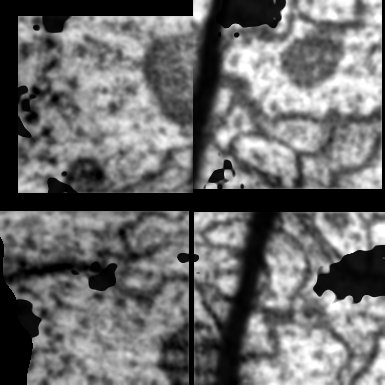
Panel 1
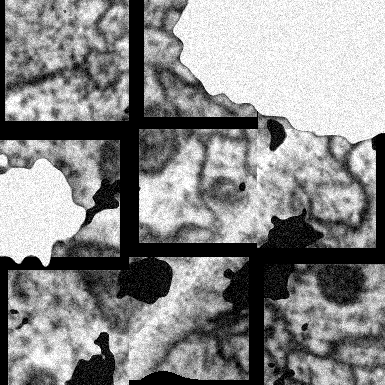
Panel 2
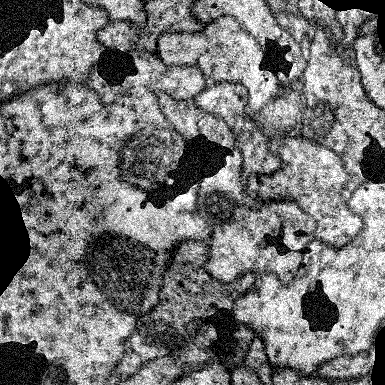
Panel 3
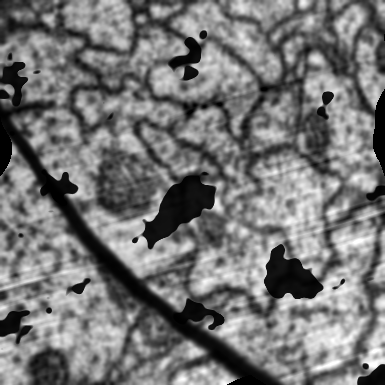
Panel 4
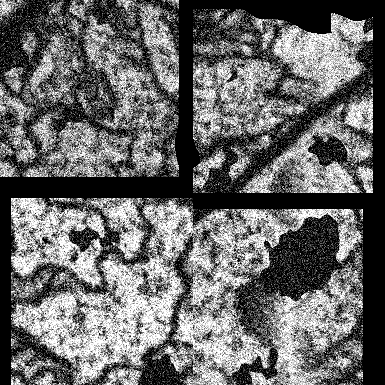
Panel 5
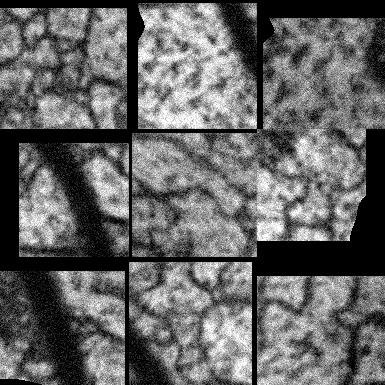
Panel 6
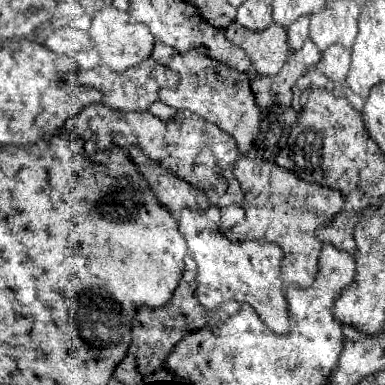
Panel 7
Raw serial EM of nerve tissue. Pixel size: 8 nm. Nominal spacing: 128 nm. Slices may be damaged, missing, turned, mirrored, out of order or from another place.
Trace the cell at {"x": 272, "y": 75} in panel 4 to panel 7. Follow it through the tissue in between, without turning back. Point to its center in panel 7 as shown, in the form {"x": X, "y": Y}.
{"x": 175, "y": 23}

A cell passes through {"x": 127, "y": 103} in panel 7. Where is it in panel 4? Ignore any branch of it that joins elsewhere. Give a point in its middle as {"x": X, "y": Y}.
{"x": 154, "y": 46}

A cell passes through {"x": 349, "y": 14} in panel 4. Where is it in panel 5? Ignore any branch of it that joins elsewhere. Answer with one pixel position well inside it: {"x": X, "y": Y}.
{"x": 126, "y": 0}

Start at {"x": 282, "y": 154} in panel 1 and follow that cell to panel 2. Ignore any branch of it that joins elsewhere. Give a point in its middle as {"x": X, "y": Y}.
{"x": 326, "y": 378}

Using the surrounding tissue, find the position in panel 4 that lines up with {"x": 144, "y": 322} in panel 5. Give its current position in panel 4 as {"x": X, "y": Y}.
{"x": 314, "y": 356}

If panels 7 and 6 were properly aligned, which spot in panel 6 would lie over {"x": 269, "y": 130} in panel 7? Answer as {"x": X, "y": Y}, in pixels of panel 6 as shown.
{"x": 240, "y": 274}

